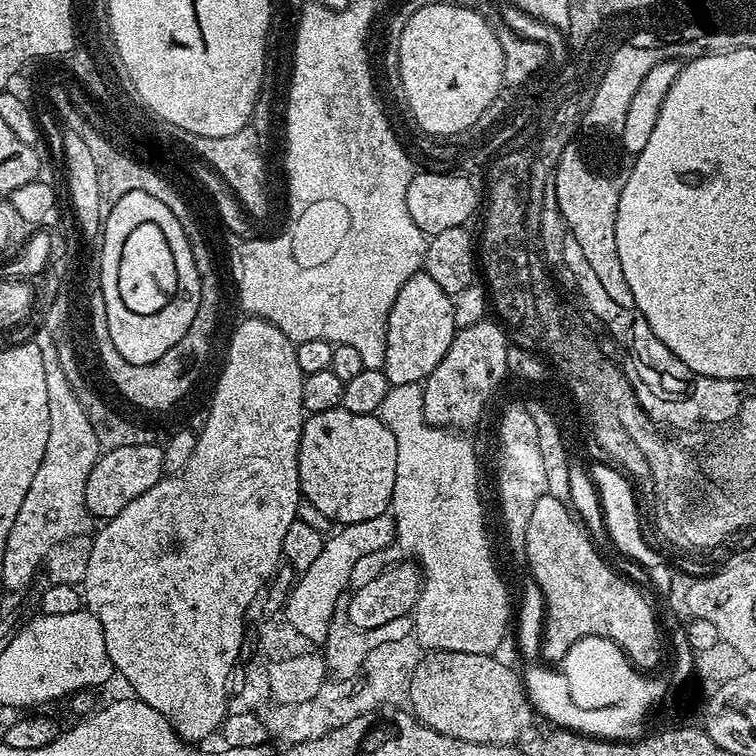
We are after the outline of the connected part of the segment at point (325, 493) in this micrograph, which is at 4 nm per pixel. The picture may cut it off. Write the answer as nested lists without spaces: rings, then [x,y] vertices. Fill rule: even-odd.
[[[345,408],[313,412],[305,419],[300,435],[298,450],[298,478],[300,491],[307,503],[313,504],[330,522],[337,525],[366,522],[366,518],[378,518],[378,514],[388,512],[392,507],[394,482],[398,470],[398,442],[390,434],[379,415],[350,414]]]

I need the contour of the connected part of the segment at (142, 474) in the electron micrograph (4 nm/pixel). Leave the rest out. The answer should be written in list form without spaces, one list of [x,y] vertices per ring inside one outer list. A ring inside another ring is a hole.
[[[159,443],[146,446],[118,446],[109,448],[96,461],[94,470],[90,470],[90,478],[86,478],[86,506],[89,517],[100,519],[100,522],[113,520],[134,498],[146,494],[150,486],[154,486],[165,477],[163,470],[163,447]]]

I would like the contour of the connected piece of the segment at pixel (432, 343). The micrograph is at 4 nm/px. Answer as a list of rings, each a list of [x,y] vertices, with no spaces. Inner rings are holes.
[[[416,272],[402,290],[398,290],[398,298],[394,298],[394,306],[388,315],[383,366],[386,378],[394,386],[423,385],[428,375],[446,357],[457,331],[452,297],[427,272]]]

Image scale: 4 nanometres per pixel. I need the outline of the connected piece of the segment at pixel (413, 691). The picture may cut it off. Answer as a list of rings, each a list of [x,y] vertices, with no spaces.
[[[429,651],[410,678],[407,703],[412,715],[430,730],[475,744],[513,745],[536,716],[528,701],[523,677],[513,667],[496,661],[492,654]]]

